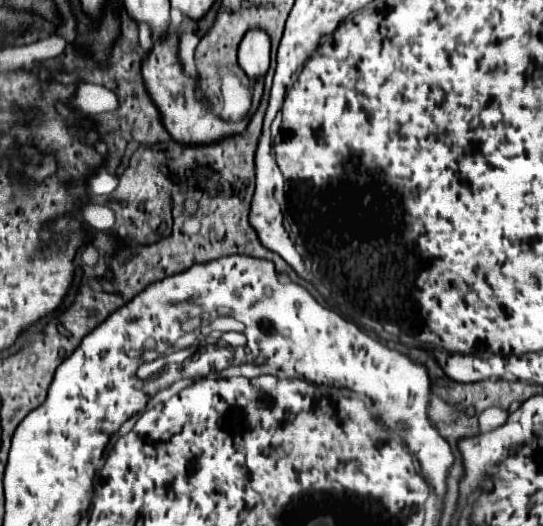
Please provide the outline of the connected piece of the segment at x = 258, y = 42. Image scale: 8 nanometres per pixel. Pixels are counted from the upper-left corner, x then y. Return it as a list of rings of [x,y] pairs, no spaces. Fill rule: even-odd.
[[[254,28],[244,36],[238,48],[238,64],[250,82],[266,76],[270,64],[270,38],[264,30]]]

